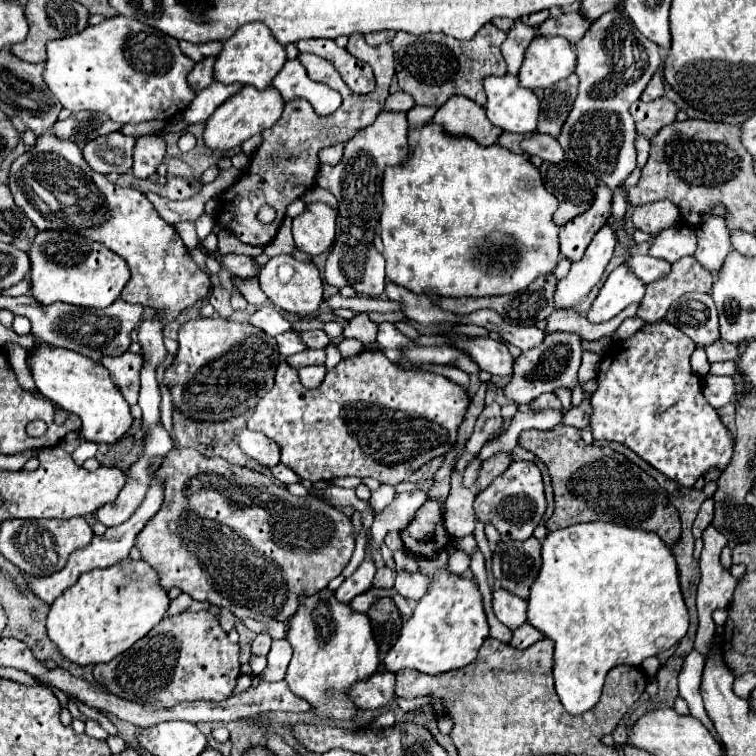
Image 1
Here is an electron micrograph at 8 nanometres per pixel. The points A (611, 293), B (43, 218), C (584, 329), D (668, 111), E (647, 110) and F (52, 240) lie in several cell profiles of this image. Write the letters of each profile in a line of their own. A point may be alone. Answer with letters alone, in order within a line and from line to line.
A
B
C
D E
F

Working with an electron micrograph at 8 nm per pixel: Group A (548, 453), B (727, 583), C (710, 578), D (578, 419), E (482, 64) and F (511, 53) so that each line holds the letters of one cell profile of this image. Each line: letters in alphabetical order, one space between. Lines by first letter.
A
B C
D
E
F

